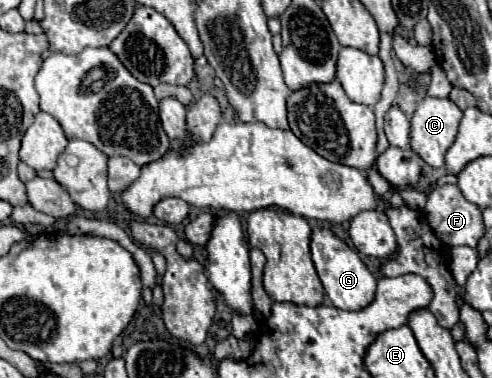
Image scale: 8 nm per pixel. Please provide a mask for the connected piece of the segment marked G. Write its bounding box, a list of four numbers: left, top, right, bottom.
[312,228,378,310]

